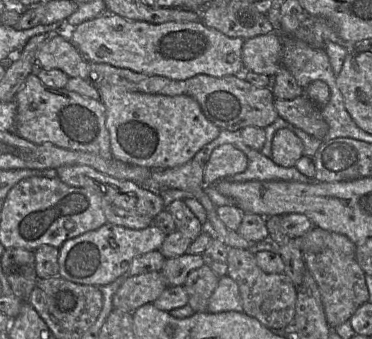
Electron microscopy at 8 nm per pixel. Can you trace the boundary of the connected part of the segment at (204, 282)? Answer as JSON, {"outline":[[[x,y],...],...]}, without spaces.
{"outline":[[[206,264],[188,274],[184,287],[189,296],[188,305],[194,312],[208,311],[208,303],[218,286],[219,278]]]}

